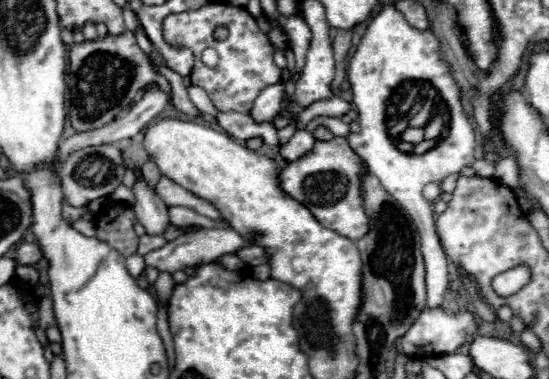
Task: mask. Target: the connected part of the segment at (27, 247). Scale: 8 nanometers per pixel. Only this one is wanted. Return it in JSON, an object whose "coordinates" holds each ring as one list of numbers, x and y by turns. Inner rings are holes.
{"coordinates":[[24,242,18,246,16,250,16,262,18,264,38,264,42,258,42,250,38,244,30,244,30,242]]}

